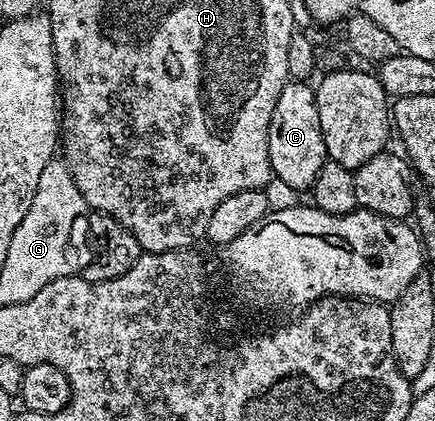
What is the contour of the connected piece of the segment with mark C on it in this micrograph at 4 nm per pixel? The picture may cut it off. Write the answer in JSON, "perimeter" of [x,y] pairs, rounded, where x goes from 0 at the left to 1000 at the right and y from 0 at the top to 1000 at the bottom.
{"perimeter":[[[664,190],[630,247],[630,276],[621,276],[616,349],[621,352],[621,399],[628,416],[687,456],[715,454],[740,390],[756,382],[749,333],[731,285],[731,247],[724,211],[699,190]]]}

